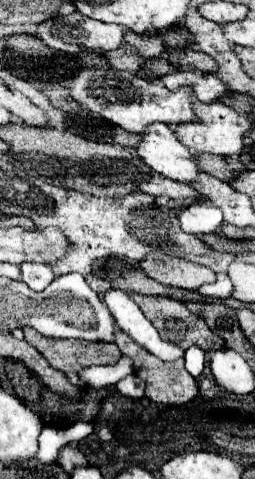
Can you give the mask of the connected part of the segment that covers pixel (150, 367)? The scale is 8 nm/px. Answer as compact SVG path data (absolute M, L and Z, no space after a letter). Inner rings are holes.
M122 330L114 332L114 342L120 346L120 352L128 358L134 358L134 372L146 382L146 396L154 402L162 402L162 404L186 404L190 402L196 394L198 394L198 386L196 380L186 372L184 368L184 360L174 360L174 362L164 362L160 358L156 358L154 354L150 354L148 350L144 350L142 346L134 344L132 338L128 338Z

